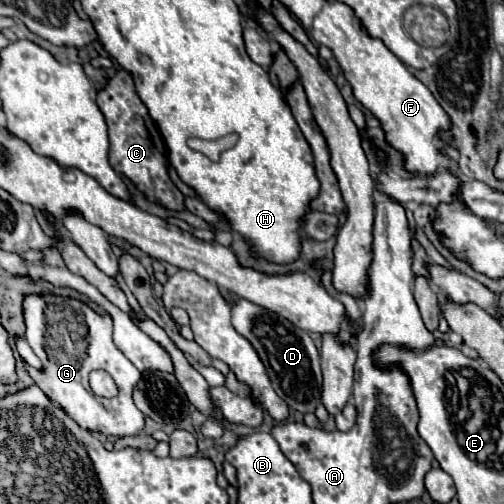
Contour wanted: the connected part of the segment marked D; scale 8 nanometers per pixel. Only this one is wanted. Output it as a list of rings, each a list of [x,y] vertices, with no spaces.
[[[223,290],[223,298],[231,304],[231,322],[235,330],[251,342],[255,352],[259,354],[273,390],[287,402],[289,408],[299,410],[301,414],[315,412],[317,404],[321,402],[321,366],[319,366],[319,352],[307,332],[289,324],[289,320],[269,312],[229,290]]]

